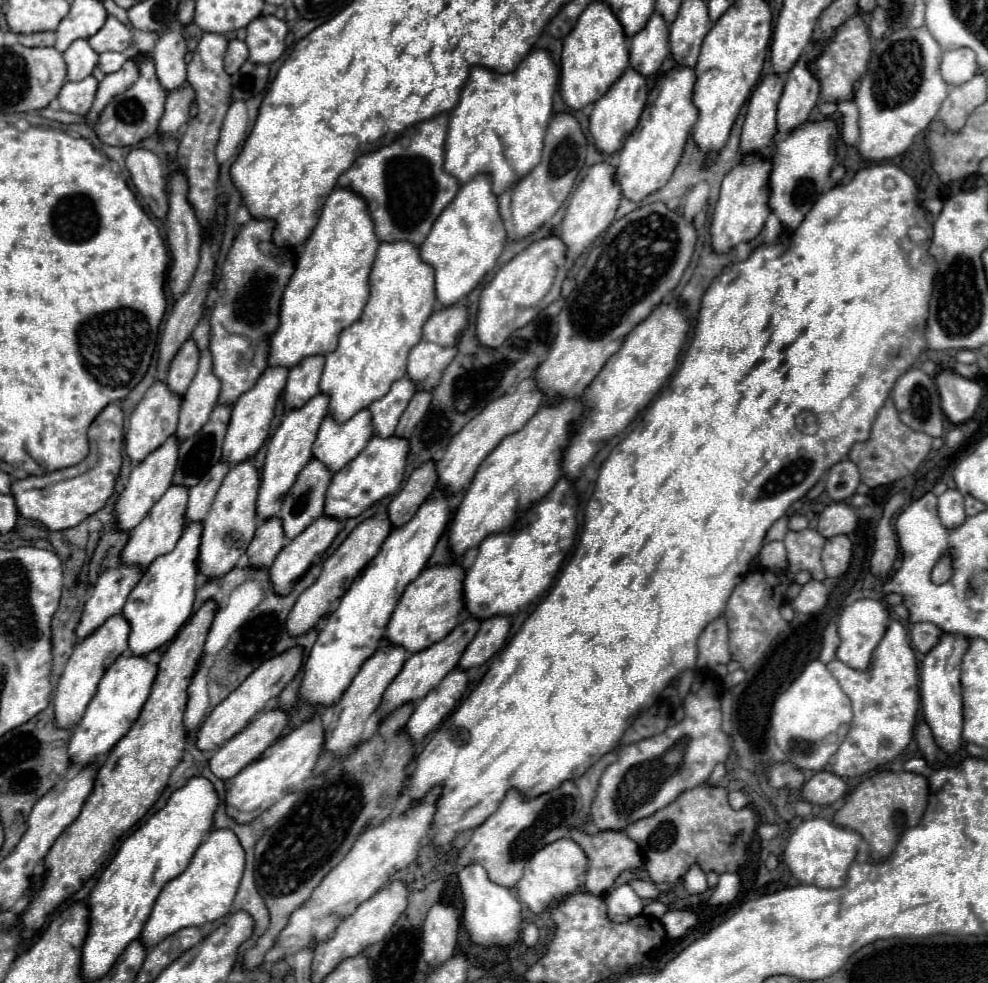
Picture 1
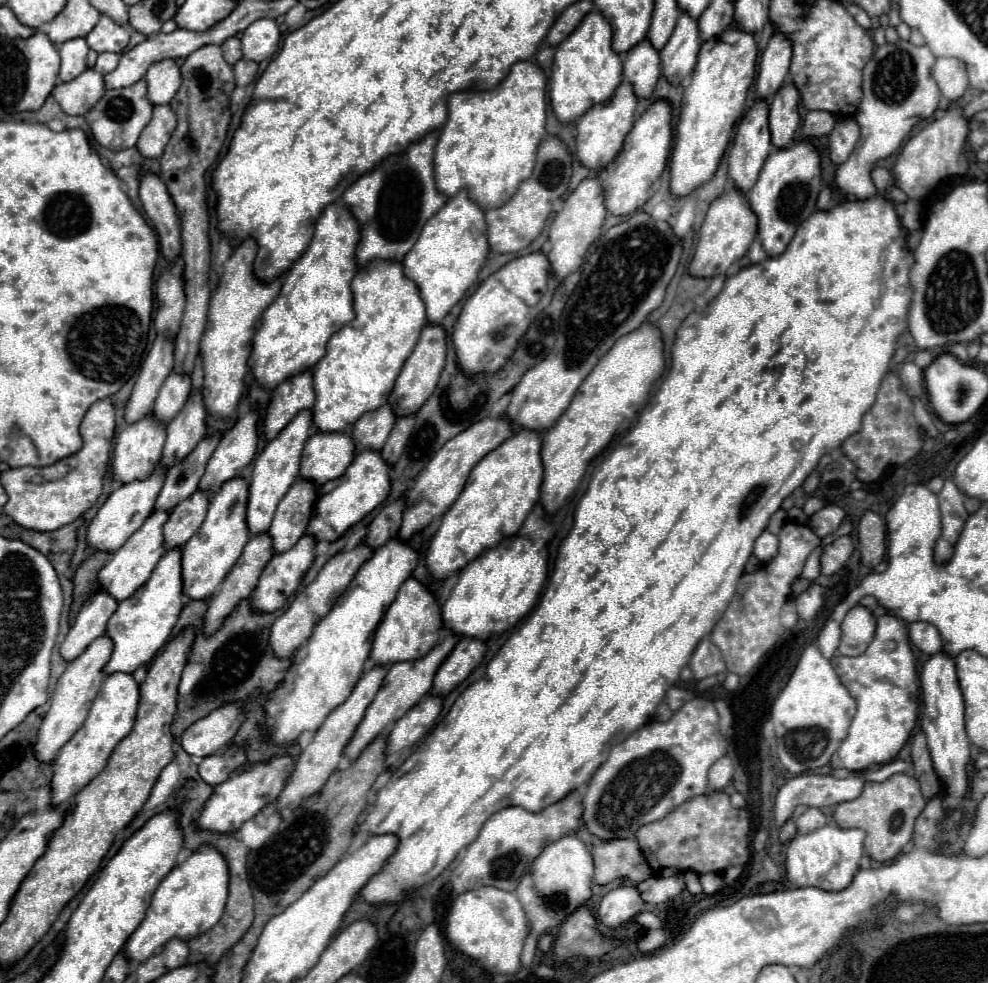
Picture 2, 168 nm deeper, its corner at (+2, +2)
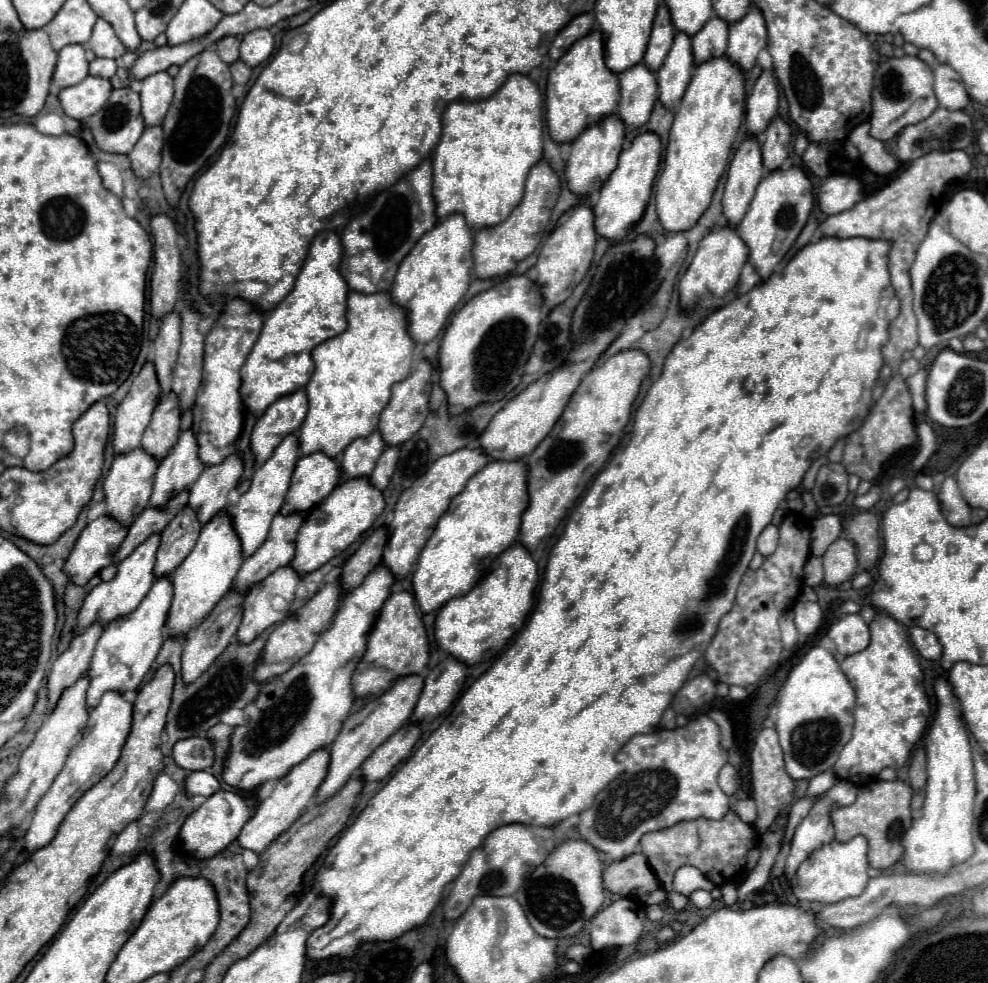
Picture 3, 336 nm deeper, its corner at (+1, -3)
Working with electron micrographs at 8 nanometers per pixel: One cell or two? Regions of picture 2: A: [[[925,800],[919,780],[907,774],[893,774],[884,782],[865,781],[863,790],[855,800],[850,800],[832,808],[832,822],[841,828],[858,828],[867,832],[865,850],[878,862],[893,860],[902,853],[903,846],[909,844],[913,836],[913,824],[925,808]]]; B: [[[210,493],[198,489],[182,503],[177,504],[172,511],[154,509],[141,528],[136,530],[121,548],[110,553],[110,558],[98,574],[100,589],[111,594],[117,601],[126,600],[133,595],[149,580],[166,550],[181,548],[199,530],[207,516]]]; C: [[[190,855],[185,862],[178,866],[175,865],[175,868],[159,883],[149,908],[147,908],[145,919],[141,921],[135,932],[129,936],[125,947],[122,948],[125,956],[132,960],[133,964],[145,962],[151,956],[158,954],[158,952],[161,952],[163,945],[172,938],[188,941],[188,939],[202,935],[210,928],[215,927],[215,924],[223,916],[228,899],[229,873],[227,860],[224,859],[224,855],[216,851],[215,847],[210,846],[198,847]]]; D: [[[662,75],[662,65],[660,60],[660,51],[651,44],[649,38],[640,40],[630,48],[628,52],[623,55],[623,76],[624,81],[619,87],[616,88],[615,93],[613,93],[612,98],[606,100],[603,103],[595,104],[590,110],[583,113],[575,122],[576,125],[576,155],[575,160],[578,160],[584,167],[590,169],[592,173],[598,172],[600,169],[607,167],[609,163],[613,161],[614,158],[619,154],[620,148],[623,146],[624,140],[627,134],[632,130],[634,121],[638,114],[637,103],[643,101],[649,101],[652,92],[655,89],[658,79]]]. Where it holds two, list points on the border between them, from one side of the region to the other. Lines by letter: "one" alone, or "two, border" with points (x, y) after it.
A: one
B: two, border (170, 511), (162, 527), (163, 546), (166, 549)
C: one
D: two, border (624, 81), (631, 84), (631, 90), (640, 100)

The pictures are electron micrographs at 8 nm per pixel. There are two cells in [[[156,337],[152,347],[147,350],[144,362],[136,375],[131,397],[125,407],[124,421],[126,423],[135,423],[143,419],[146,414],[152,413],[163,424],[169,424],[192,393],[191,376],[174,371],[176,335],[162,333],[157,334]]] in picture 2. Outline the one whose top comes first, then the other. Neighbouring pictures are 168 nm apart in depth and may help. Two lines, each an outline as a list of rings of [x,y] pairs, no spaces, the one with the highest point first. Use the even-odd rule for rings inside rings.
[[[162,333],[156,337],[136,375],[131,397],[125,407],[126,423],[135,423],[152,413],[159,389],[174,371],[176,335]]]
[[[175,371],[171,372],[159,389],[153,405],[153,416],[163,424],[169,424],[183,408],[190,393],[192,393],[191,376]]]

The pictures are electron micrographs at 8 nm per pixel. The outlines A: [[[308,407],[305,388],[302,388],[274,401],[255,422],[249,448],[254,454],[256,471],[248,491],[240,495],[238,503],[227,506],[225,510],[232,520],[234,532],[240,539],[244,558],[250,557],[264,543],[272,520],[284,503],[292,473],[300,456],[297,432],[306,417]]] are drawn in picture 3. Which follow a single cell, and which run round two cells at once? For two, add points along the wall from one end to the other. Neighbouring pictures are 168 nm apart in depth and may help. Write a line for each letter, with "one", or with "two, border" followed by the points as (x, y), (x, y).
A: two, border (296, 434), (288, 434), (275, 447), (270, 456), (256, 468)

